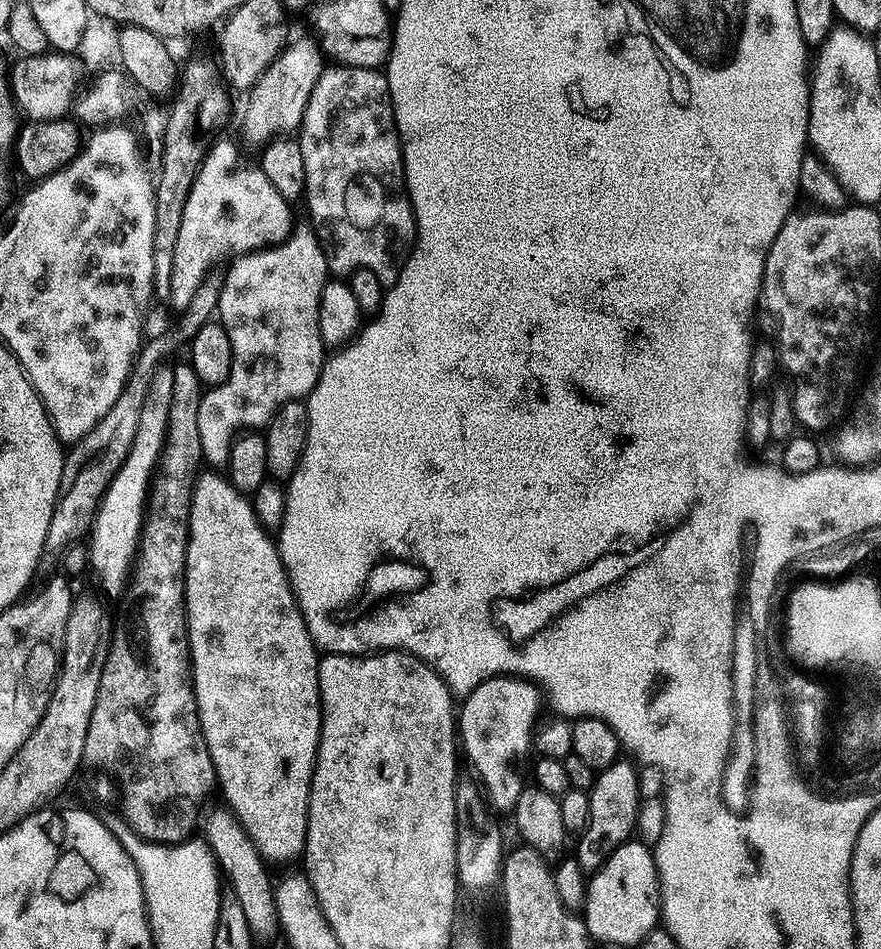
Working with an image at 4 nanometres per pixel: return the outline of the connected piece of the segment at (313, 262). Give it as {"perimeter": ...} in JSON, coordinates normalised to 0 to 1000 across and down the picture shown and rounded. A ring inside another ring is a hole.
{"perimeter":[[[351,252],[350,257],[350,278],[322,278],[327,274],[326,260],[314,259],[294,266],[279,266],[275,270],[269,270],[262,275],[264,277],[257,282],[254,287],[254,300],[250,307],[250,323],[247,326],[247,339],[257,348],[257,352],[261,356],[261,365],[263,366],[263,389],[257,403],[237,408],[230,414],[225,424],[225,462],[229,462],[229,478],[235,488],[241,491],[254,491],[259,488],[259,479],[263,474],[263,467],[274,457],[280,456],[283,453],[295,453],[308,445],[313,438],[313,433],[328,426],[331,421],[344,423],[355,411],[363,397],[363,391],[368,389],[368,380],[370,378],[370,364],[365,352],[363,351],[363,312],[368,308],[368,301],[375,294],[372,286],[372,277],[370,276],[370,268],[365,263],[362,253]]]}

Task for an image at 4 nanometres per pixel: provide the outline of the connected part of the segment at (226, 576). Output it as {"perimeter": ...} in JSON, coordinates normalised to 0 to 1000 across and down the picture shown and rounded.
{"perimeter":[[[245,495],[230,496],[224,503],[222,515],[218,518],[217,540],[213,543],[213,579],[211,580],[211,592],[209,593],[209,644],[213,650],[213,686],[218,693],[218,726],[222,732],[222,751],[227,758],[227,772],[232,776],[232,781],[236,787],[236,793],[241,800],[241,806],[245,812],[245,825],[247,835],[254,838],[258,855],[264,856],[268,865],[275,870],[275,875],[279,875],[279,879],[284,883],[284,887],[288,887],[288,891],[296,904],[305,911],[327,910],[330,906],[339,907],[345,900],[345,888],[347,887],[347,875],[350,874],[350,846],[352,845],[352,832],[354,831],[354,812],[359,806],[359,791],[361,790],[361,782],[363,781],[363,724],[361,723],[361,706],[363,705],[363,691],[359,678],[354,675],[354,670],[350,666],[347,655],[341,646],[341,640],[336,638],[336,627],[331,624],[331,619],[327,616],[327,606],[322,600],[322,594],[318,590],[318,580],[312,568],[309,569],[301,556],[295,553],[295,547],[291,544],[291,538],[286,536],[285,526],[278,519],[271,518],[253,501],[250,502]]]}

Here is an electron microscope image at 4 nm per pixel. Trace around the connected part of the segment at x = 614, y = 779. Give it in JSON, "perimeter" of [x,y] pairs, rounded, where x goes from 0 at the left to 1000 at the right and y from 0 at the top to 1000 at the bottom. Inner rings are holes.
{"perimeter":[[[700,800],[699,804],[678,817],[675,828],[666,836],[669,868],[657,879],[652,898],[652,905],[657,908],[664,920],[675,919],[697,896],[701,896],[704,889],[712,887],[721,878],[722,859],[726,852],[729,836],[726,836],[726,822],[716,807],[719,808],[712,800]]]}

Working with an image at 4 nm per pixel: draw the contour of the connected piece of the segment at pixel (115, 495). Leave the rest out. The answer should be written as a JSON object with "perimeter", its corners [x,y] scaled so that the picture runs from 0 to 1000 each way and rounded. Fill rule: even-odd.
{"perimeter":[[[183,386],[173,395],[170,407],[166,411],[166,424],[161,424],[161,436],[157,436],[157,454],[152,457],[152,470],[148,470],[148,478],[143,478],[143,487],[134,495],[134,499],[119,516],[118,524],[114,527],[114,535],[109,540],[109,549],[104,551],[102,562],[102,594],[114,603],[119,603],[127,611],[140,612],[146,606],[153,591],[154,583],[159,575],[159,557],[163,554],[168,519],[173,503],[180,490],[182,479],[186,473],[186,463],[191,452],[191,437],[193,424],[198,419],[198,394],[195,388]]]}

